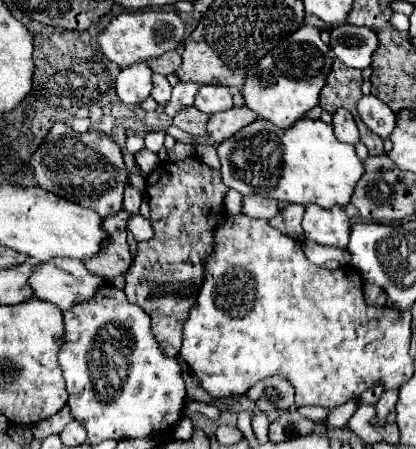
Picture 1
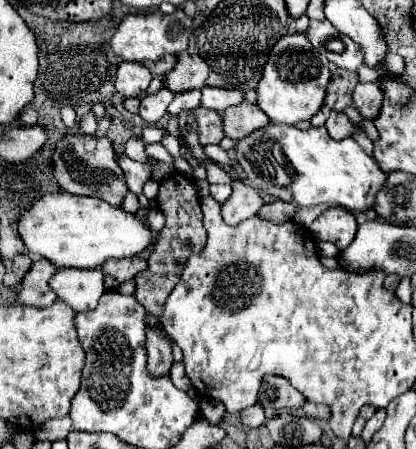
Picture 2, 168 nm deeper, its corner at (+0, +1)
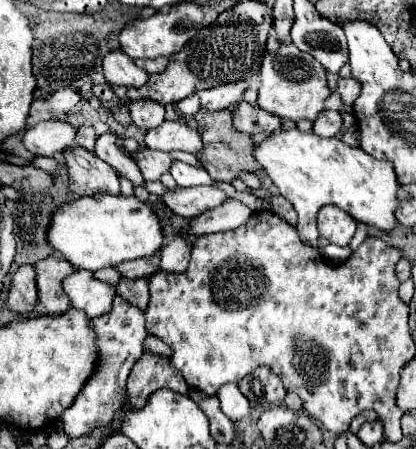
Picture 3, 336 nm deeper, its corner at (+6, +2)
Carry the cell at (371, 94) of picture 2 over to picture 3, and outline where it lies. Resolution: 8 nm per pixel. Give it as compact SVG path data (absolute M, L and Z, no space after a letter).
M338 78L336 92L340 94L340 98L346 106L352 106L360 94L360 84L354 78Z

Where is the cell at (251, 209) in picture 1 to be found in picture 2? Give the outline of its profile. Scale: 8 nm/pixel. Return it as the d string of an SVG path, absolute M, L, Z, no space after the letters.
M232 179L232 189L232 195L222 205L222 217L230 225L238 225L240 221L258 215L258 211L266 205L262 195L242 179Z

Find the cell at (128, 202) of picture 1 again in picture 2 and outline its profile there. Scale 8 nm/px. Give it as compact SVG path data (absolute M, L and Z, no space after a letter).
M120 157L118 159L124 175L126 175L126 183L128 183L128 191L132 191L134 195L140 195L142 193L142 185L150 179L152 171L150 167L153 167L157 161L153 158L149 158L146 163L136 163L128 157Z

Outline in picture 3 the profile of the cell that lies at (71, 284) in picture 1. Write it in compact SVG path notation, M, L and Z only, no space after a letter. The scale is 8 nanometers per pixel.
M76 270L64 280L64 292L74 308L84 310L88 318L96 318L112 310L116 288L108 282L100 282L88 270Z

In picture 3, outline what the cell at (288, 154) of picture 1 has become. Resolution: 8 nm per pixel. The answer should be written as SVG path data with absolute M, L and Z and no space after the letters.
M278 130L260 144L256 144L254 158L278 186L280 194L292 202L298 212L296 230L302 242L318 248L316 214L322 206L334 204L346 210L356 222L374 226L382 232L392 232L398 224L394 212L398 208L396 192L400 182L394 166L388 160L378 160L366 154L362 148L352 148L336 138L320 138L314 132Z

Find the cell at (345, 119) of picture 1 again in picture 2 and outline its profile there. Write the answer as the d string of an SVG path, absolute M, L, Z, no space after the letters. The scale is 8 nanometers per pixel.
M338 111L330 113L330 117L326 119L326 129L338 141L346 139L346 137L352 137L354 131L356 131L356 127L350 123L350 119L344 113L338 113Z

